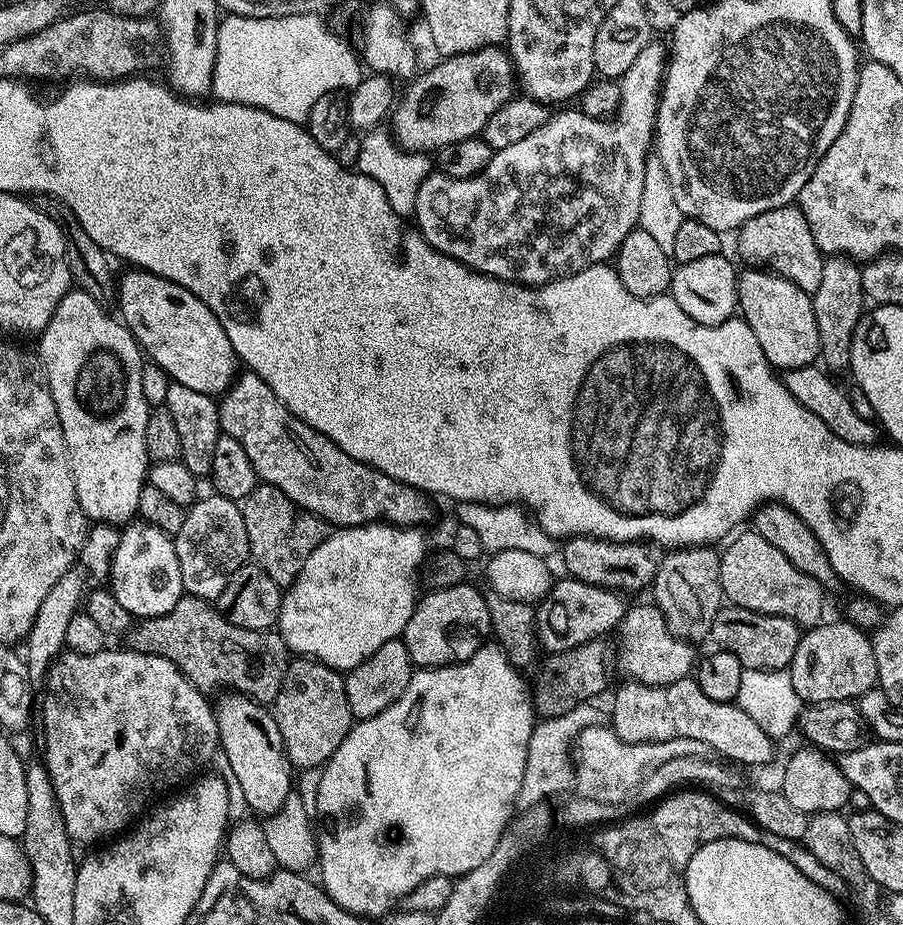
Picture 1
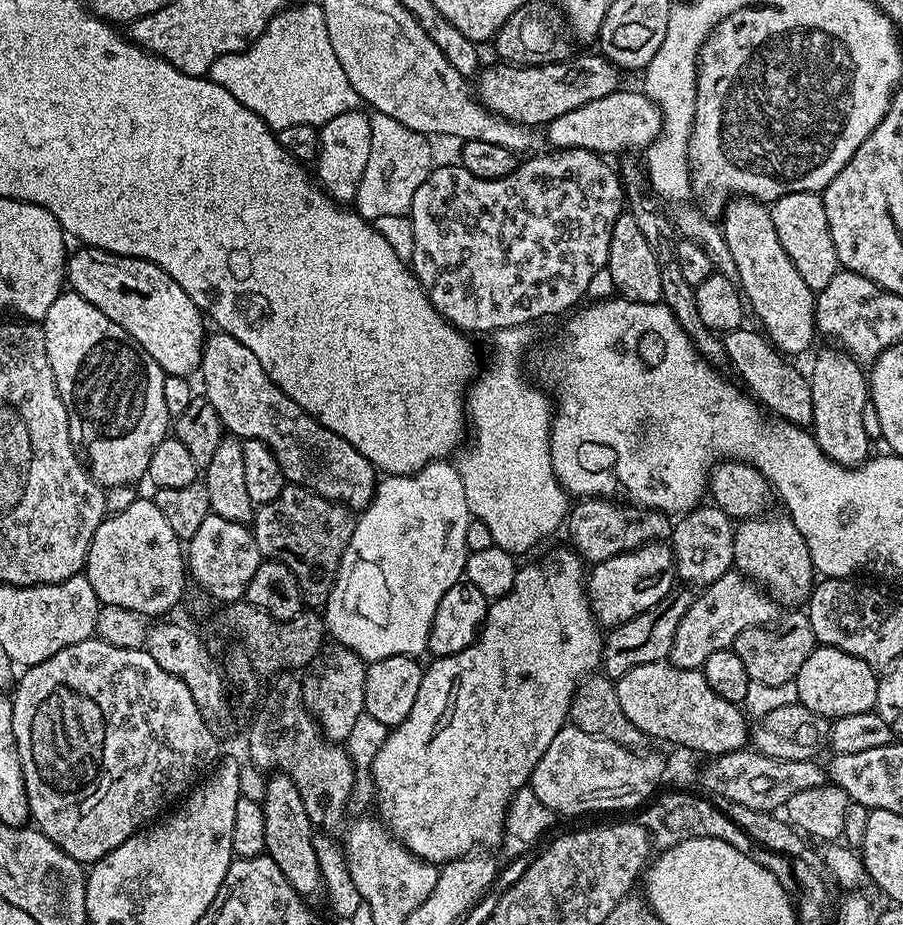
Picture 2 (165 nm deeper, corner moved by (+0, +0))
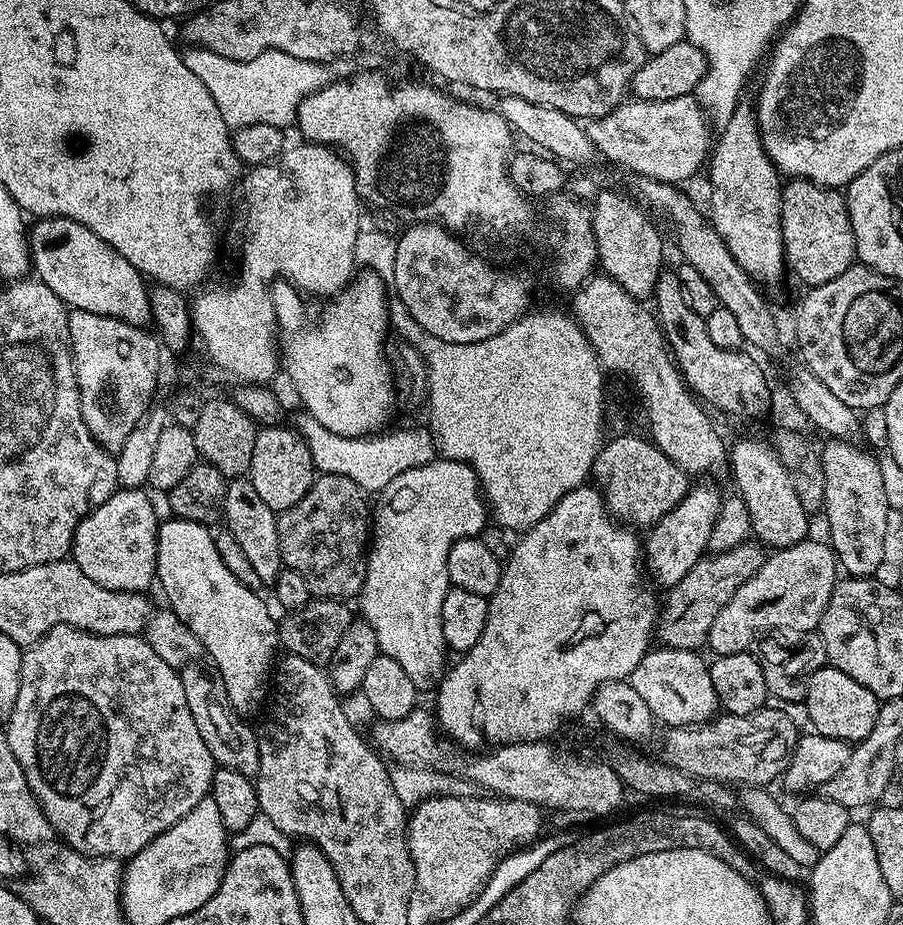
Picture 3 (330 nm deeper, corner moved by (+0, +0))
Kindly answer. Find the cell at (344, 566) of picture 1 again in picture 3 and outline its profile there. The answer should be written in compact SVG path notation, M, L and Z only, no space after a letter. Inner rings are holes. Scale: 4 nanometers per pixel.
M437 458L429 462L428 465L417 466L414 469L406 470L405 473L399 474L388 486L379 493L380 505L375 505L374 515L370 520L370 548L371 551L366 556L366 574L364 575L364 585L358 597L360 603L359 615L370 626L374 626L374 634L378 638L378 646L383 655L394 658L394 662L398 662L398 666L402 666L406 670L406 675L410 678L410 682L414 682L417 693L431 693L433 689L439 685L444 678L446 671L446 663L444 659L450 656L448 643L444 640L442 634L442 602L446 602L446 594L450 587L448 582L448 551L450 546L454 546L456 540L465 538L479 537L485 525L490 520L490 509L485 501L483 491L480 487L480 479L476 477L475 470L468 464L463 464L457 460L446 460Z

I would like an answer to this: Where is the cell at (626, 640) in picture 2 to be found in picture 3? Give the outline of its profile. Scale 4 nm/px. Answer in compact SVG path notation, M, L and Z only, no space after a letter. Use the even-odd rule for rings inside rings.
M745 542L725 552L705 554L701 560L694 562L694 566L690 566L690 570L686 570L686 578L667 589L665 596L668 597L665 600L663 597L658 612L655 639L666 648L687 652L703 649L708 642L710 626L714 626L714 618L722 614L722 606L734 598L738 586L749 580L763 566L765 559L765 549L756 542Z

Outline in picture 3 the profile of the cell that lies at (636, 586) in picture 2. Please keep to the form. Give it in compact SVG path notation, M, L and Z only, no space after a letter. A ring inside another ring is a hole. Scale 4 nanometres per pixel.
M696 482L689 487L687 494L682 498L682 502L678 502L678 506L674 506L672 512L668 512L651 528L647 529L646 539L642 544L642 560L646 565L646 572L653 576L664 590L673 588L682 578L686 578L686 570L690 570L690 566L694 566L694 562L698 562L709 551L708 543L710 542L710 530L714 528L714 522L720 513L722 503L722 495L712 484L700 484L704 482Z

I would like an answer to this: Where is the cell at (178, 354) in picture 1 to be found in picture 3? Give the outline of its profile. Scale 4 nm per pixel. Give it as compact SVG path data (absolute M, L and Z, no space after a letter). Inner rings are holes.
M46 216L33 224L36 225L33 228L31 225L28 232L28 246L35 279L50 286L69 309L86 310L90 314L102 314L137 326L151 321L152 307L145 277L130 266L114 246L102 242L94 230L86 230L82 222L70 218Z

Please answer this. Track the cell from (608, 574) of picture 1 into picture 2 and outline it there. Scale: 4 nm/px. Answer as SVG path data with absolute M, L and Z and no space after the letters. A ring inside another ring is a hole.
M580 498L571 505L566 521L566 532L568 528L568 536L570 539L572 539L572 541L570 541L571 547L578 555L580 555L581 560L587 562L589 565L593 565L602 563L602 561L604 561L606 558L614 558L615 556L617 556L618 554L622 554L623 552L629 552L630 550L634 550L635 548L640 548L642 545L649 542L667 541L669 537L671 537L672 526L673 521L669 519L669 517L665 515L665 513L657 512L650 508L642 508L639 506L625 506L623 503L617 502L612 498Z

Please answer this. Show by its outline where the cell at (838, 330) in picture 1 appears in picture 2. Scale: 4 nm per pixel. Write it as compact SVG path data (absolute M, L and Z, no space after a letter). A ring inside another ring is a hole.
M836 348L822 349L812 364L810 383L814 414L810 431L816 437L820 449L831 460L844 468L854 468L863 464L870 456L870 441L862 423L862 410L866 410L870 403L870 380L856 357Z

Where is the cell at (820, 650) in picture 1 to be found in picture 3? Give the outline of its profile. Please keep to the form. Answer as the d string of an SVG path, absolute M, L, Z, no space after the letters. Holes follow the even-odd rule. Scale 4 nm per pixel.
M825 666L819 668L808 680L808 693L803 698L808 705L807 723L818 734L838 738L849 742L859 742L874 730L874 722L878 718L881 701L876 699L862 682L854 682L850 674L842 674L842 670Z

